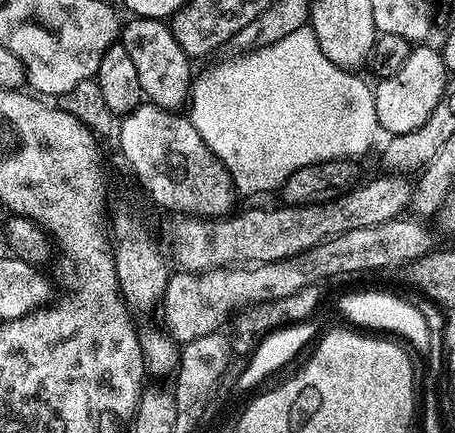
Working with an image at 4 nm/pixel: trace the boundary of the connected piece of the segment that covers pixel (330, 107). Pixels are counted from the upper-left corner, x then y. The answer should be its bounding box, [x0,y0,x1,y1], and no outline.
[189,25,381,195]

